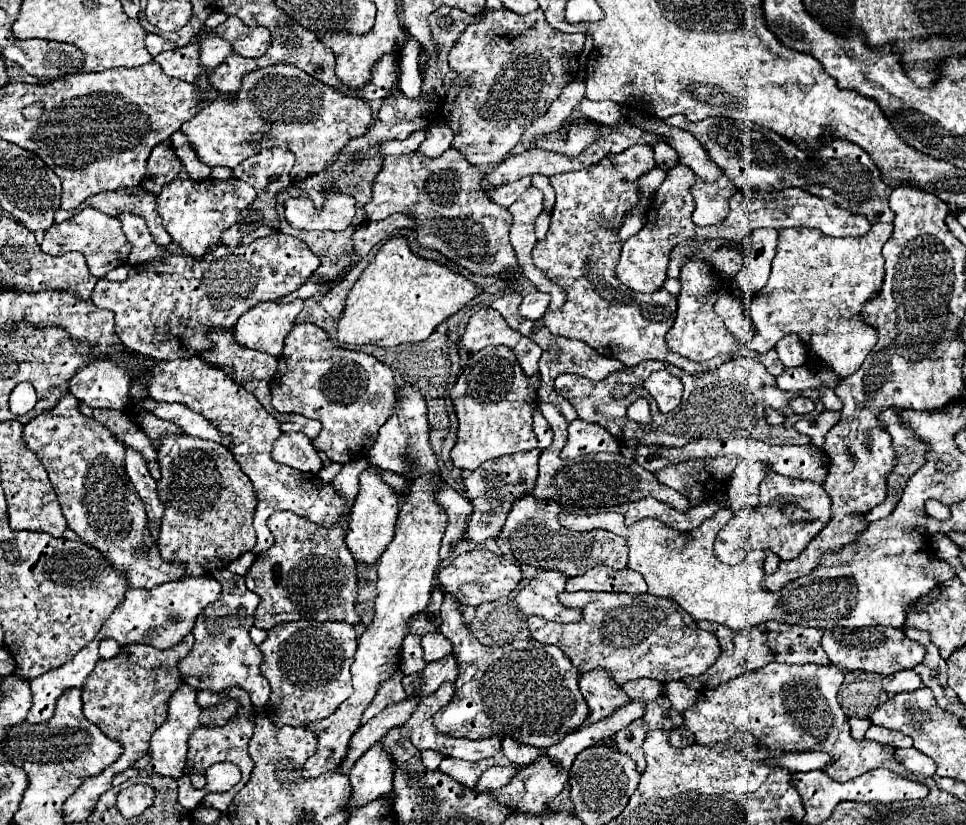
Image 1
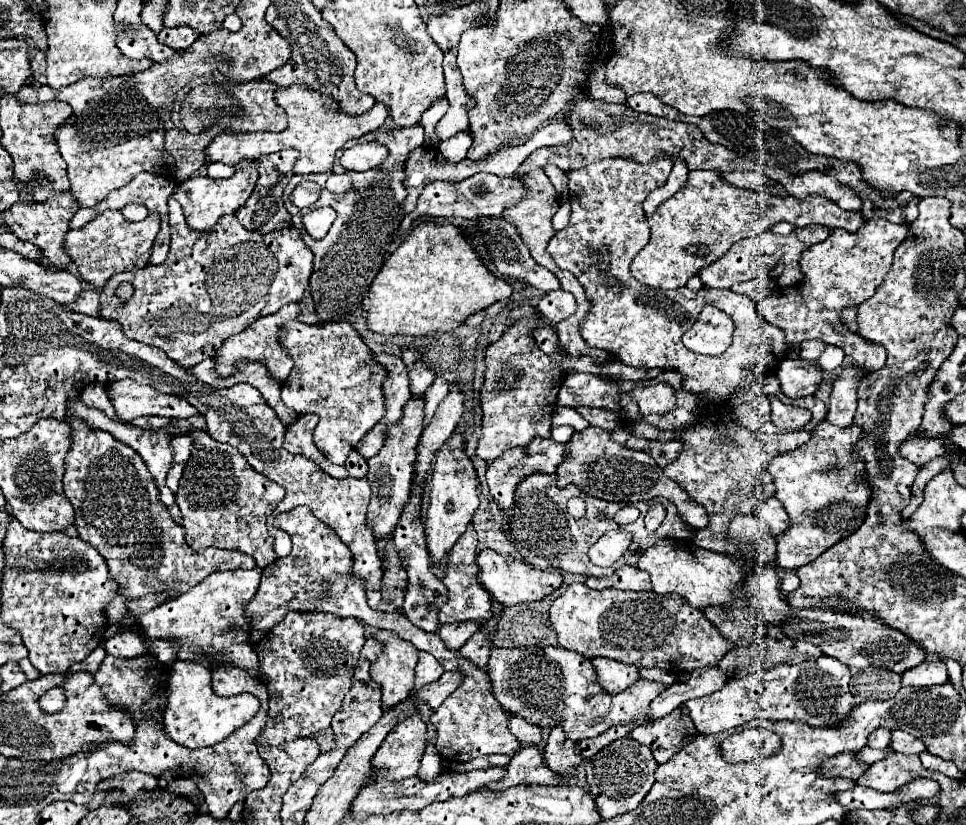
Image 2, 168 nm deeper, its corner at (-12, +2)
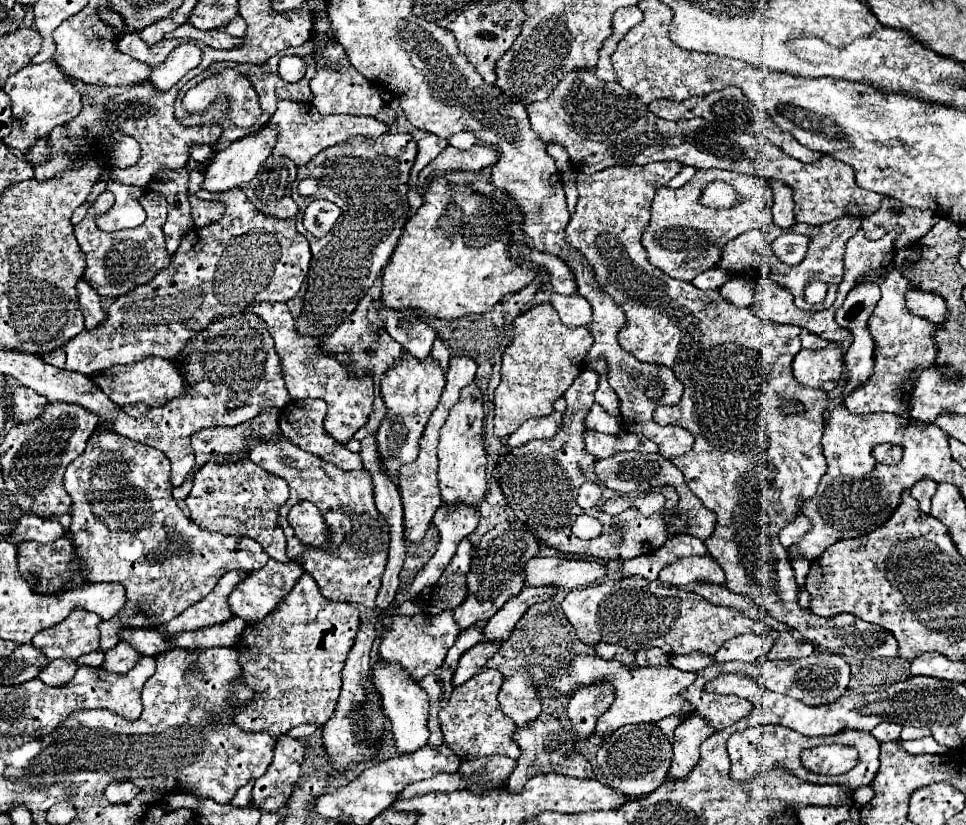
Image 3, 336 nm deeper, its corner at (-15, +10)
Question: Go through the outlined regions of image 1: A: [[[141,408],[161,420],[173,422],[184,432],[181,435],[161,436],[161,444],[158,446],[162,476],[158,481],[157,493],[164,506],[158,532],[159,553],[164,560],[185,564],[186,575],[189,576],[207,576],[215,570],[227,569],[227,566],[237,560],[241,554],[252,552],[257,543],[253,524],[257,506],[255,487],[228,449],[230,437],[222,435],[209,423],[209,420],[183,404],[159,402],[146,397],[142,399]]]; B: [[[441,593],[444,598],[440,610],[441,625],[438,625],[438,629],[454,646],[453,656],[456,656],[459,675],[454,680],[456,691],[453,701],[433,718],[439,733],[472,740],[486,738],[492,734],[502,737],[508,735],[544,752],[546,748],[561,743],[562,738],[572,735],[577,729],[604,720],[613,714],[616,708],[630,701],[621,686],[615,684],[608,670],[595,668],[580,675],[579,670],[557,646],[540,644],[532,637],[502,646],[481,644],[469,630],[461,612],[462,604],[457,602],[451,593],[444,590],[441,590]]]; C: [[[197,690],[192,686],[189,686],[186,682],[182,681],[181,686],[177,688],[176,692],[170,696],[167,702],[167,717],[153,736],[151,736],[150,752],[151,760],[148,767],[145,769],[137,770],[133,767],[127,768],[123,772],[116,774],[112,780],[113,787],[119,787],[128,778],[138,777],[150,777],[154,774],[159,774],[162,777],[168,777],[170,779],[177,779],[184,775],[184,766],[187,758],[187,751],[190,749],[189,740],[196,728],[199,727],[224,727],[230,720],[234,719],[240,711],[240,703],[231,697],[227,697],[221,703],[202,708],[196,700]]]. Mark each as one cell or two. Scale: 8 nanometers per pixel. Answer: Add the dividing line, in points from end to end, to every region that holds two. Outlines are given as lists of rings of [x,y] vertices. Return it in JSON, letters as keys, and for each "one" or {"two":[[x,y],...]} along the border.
{"A":{"two":[[184,433],[204,439],[211,439],[218,443],[223,443],[227,447]]},"B":{"two":[[580,675],[578,688],[590,710],[580,728]]},"C":"one"}

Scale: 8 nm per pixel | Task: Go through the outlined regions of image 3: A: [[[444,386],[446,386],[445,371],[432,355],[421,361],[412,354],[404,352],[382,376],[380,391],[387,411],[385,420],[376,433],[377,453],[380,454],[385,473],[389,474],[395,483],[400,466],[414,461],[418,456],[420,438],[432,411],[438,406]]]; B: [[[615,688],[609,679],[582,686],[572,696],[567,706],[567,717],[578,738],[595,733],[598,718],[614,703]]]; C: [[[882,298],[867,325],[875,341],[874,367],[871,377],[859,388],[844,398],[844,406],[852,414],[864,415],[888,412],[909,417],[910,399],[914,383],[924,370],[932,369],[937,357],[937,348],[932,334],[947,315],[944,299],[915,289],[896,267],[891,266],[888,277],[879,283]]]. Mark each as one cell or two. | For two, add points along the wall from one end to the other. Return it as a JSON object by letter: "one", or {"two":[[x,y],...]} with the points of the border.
{"A":"one","B":"one","C":{"two":[[914,289],[908,289],[904,293],[907,309],[911,313],[924,317],[936,325]]}}

